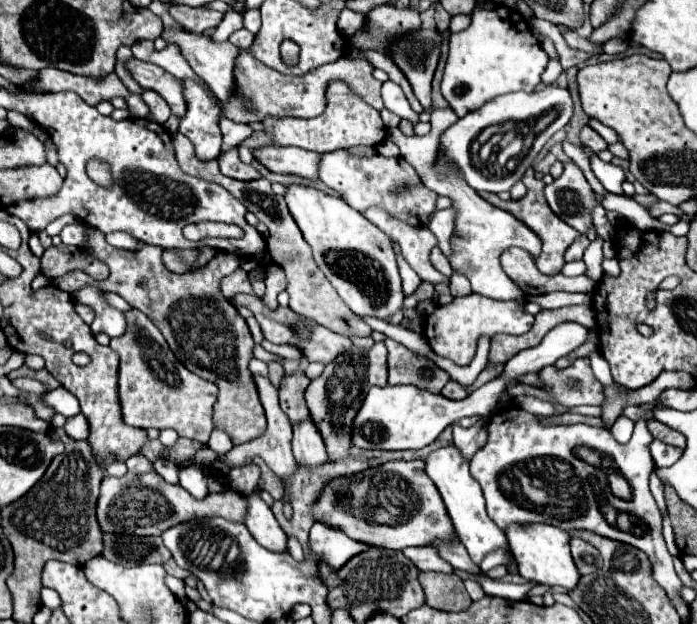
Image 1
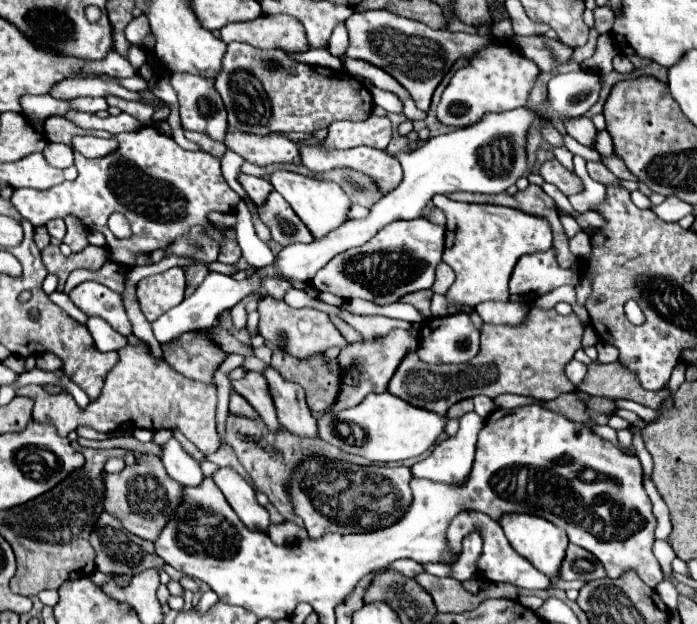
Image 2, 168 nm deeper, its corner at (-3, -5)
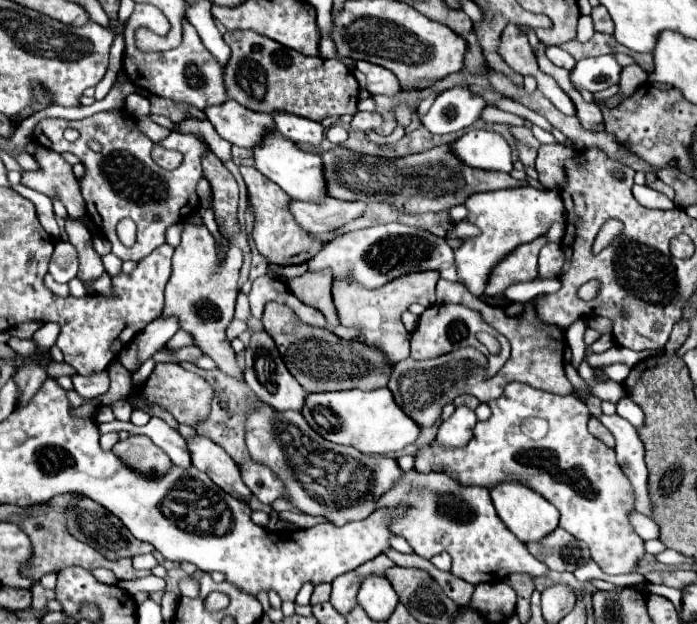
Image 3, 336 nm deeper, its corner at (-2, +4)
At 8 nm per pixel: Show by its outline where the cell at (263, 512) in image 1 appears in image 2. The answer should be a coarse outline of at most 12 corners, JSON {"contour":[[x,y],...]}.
{"contour":[[220,468],[212,480],[248,528],[268,530],[266,508],[236,470]]}

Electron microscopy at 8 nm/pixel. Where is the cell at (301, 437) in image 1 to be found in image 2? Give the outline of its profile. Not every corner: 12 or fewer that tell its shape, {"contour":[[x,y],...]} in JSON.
{"contour":[[272,366],[268,380],[278,422],[302,438],[318,438],[304,390]]}

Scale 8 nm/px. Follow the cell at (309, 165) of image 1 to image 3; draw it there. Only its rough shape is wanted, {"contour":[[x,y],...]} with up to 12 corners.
{"contour":[[231,99],[205,115],[223,139],[253,149],[271,115],[247,111]]}

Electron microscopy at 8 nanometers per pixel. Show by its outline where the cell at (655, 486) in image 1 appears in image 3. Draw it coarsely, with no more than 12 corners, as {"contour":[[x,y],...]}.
{"contour":[[629,397],[617,403],[617,415],[635,429],[645,423],[643,411]]}

